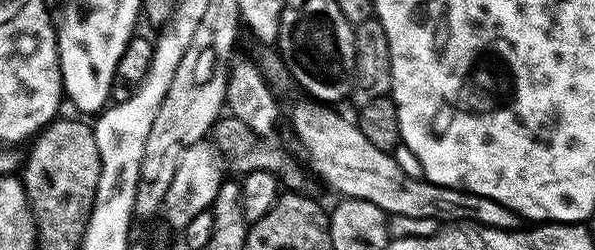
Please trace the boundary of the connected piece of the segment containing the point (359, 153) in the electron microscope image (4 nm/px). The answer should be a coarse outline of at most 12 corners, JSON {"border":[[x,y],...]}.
{"border":[[339,110],[292,111],[312,167],[395,217],[514,231],[506,205],[427,179]]}

